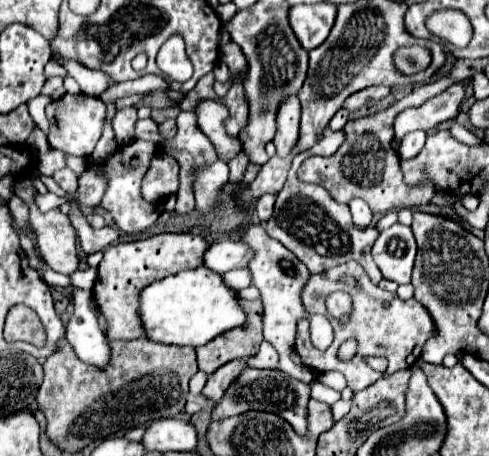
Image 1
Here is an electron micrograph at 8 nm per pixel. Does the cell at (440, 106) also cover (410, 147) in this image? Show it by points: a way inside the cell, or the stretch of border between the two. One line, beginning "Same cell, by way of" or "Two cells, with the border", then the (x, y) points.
Two cells, with the border (400, 143), (410, 132), (415, 132), (418, 130), (423, 130), (424, 132), (426, 132)

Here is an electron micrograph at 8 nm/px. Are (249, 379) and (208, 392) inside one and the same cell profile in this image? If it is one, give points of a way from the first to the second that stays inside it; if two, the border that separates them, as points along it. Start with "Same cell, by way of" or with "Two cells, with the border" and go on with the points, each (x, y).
Two cells, with the border (214, 404), (222, 399), (223, 393), (226, 392), (231, 381), (234, 381), (235, 377), (248, 366)

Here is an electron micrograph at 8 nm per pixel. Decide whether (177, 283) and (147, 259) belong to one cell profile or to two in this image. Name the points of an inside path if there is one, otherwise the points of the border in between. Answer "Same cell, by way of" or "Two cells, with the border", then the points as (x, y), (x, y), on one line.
Two cells, with the border (144, 338), (143, 328), (139, 323), (137, 313), (139, 293), (148, 284), (152, 284), (153, 281), (162, 280), (166, 276), (202, 266)

